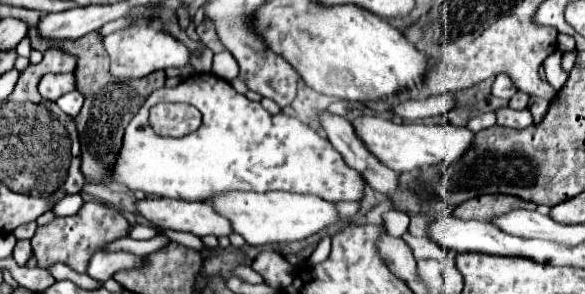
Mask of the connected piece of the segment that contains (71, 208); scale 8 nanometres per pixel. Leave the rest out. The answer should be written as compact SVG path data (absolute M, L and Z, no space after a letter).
M73 194L73 196L65 196L63 200L59 200L53 208L57 216L71 216L71 214L77 214L81 206L83 206L83 198L79 194Z

